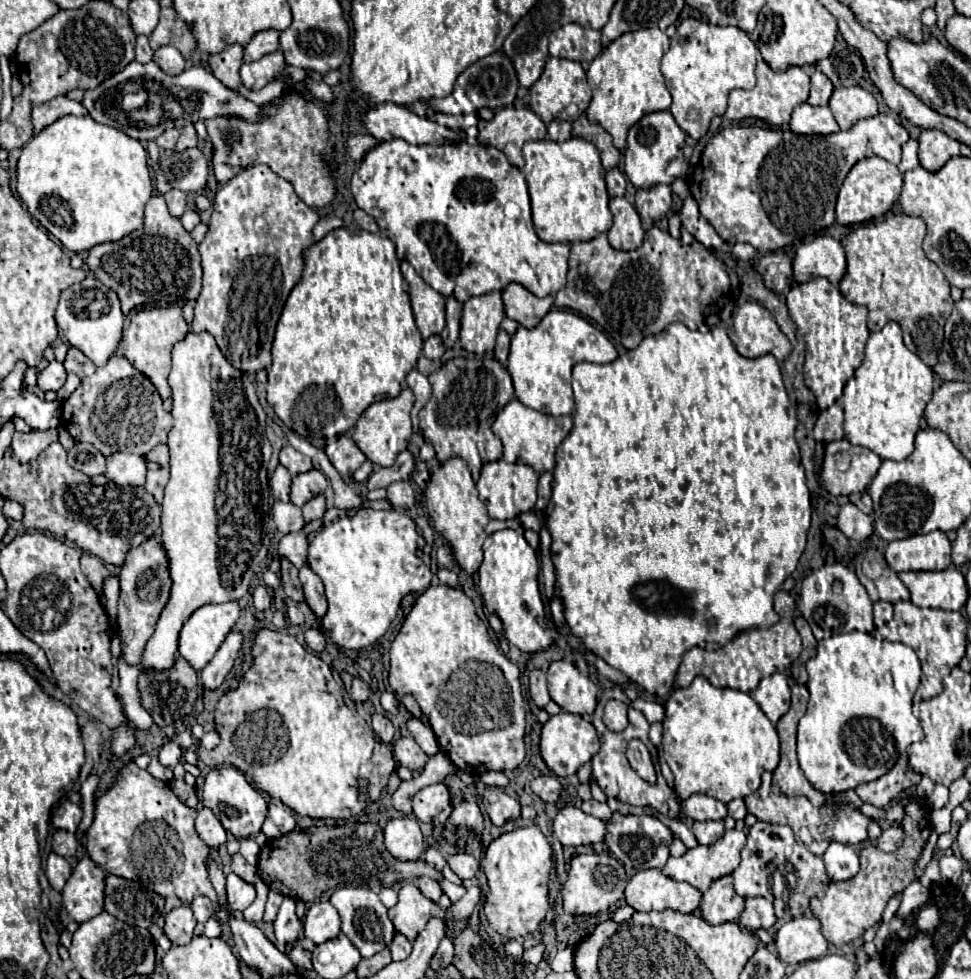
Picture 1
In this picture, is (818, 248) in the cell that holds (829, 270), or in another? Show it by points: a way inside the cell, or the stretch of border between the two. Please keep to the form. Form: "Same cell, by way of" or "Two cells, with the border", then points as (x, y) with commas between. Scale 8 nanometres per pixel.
Same cell, by way of (825, 268)

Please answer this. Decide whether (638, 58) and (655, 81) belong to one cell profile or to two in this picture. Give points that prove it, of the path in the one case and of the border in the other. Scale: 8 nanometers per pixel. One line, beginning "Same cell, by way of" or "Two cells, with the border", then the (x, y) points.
Same cell, by way of (650, 69)

